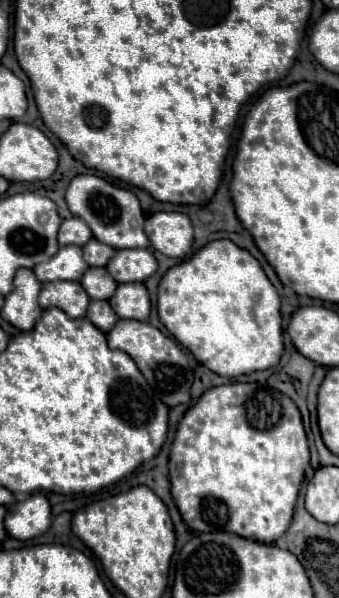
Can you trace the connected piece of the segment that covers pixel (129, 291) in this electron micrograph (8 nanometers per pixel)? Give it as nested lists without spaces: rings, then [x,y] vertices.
[[[131,283],[131,285],[119,285],[115,295],[109,299],[111,309],[115,309],[115,315],[119,319],[137,319],[147,321],[149,319],[149,293],[143,283]]]

